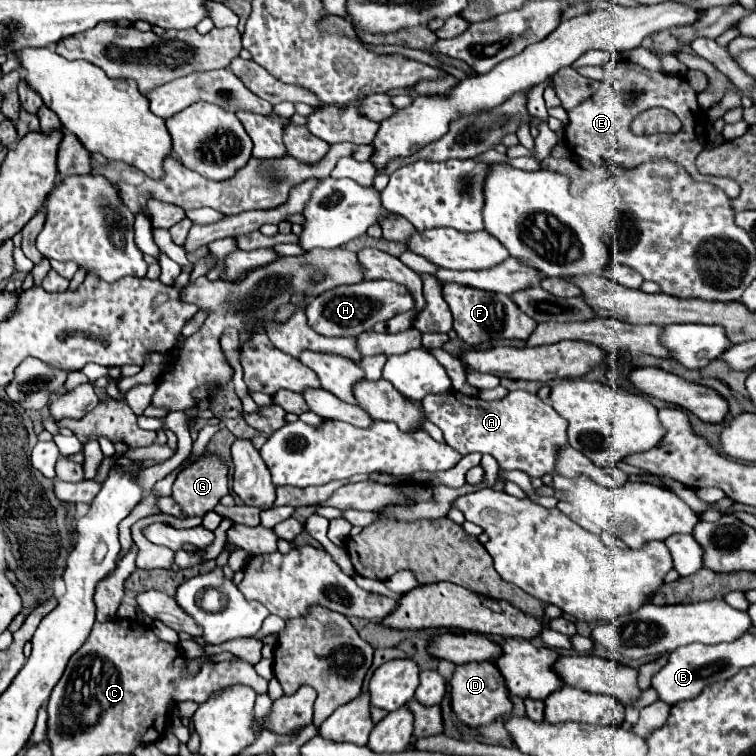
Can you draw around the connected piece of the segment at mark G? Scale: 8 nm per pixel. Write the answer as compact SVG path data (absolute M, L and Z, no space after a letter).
M218 457L200 459L184 469L172 487L172 499L180 505L184 517L204 517L228 493L226 465Z

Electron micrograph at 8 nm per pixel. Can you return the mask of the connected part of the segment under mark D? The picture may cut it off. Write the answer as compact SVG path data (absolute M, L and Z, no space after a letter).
M484 661L484 663L456 665L456 671L450 679L450 687L452 687L452 709L458 715L458 719L466 723L468 727L478 729L478 727L494 723L496 719L512 715L514 705L510 701L506 681L494 663Z

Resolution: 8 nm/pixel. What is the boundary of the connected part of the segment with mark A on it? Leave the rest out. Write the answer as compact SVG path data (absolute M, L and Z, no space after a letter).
M446 391L440 395L426 395L422 399L424 411L432 423L436 423L446 443L458 451L462 457L470 453L490 453L502 469L520 469L530 477L542 477L544 473L554 473L554 449L566 445L566 419L562 419L554 407L542 401L538 395L526 391L510 391L508 397L500 401L482 401L480 397L466 397L458 391Z

